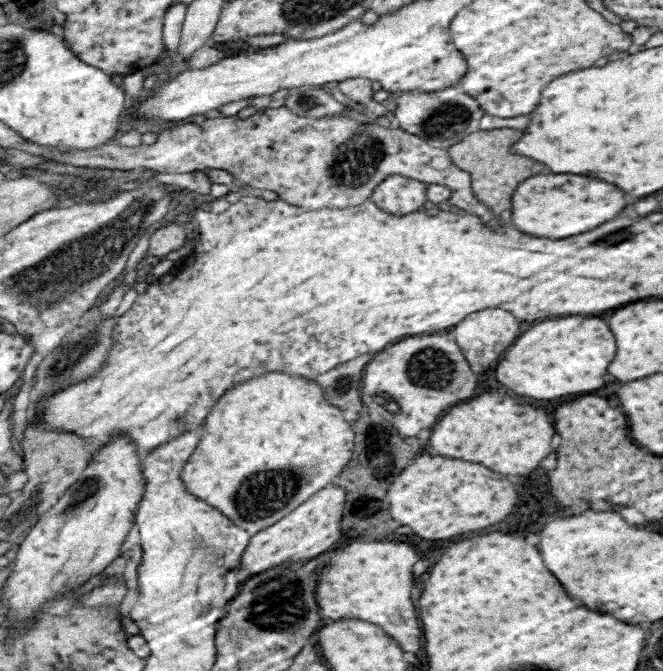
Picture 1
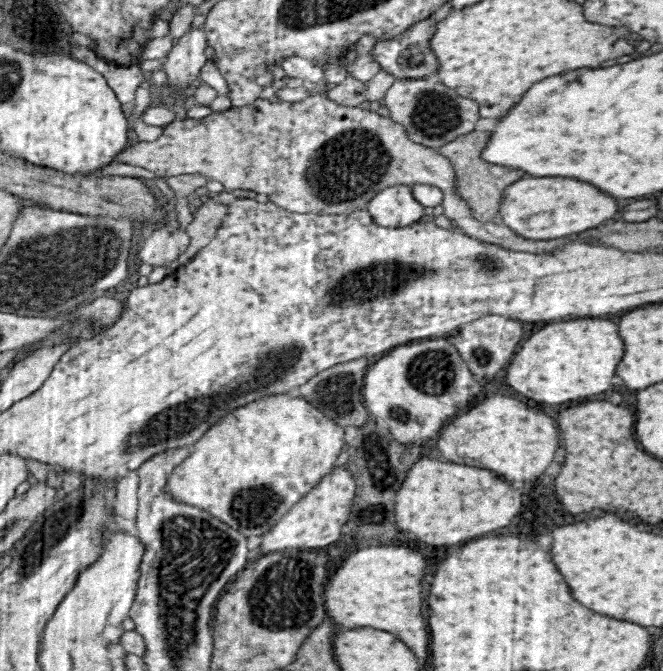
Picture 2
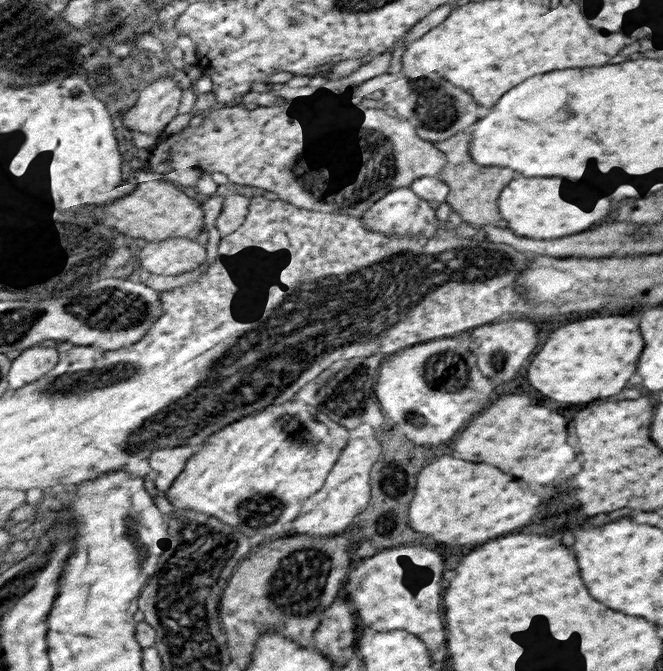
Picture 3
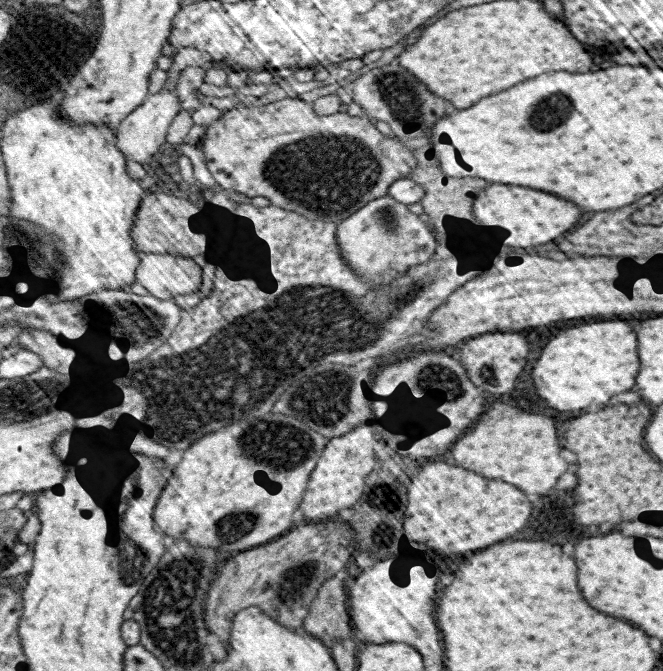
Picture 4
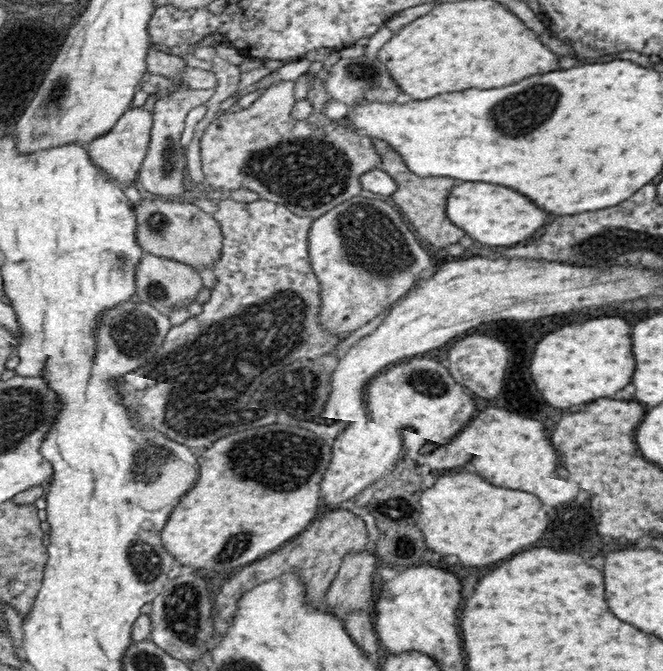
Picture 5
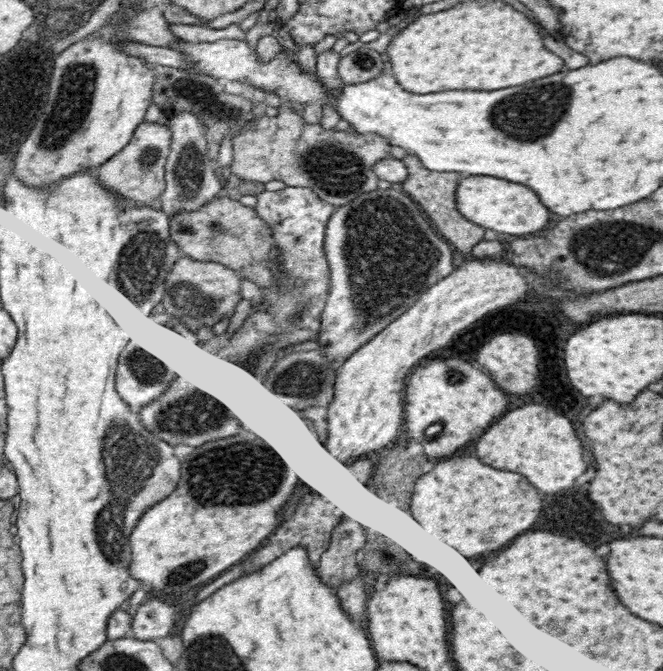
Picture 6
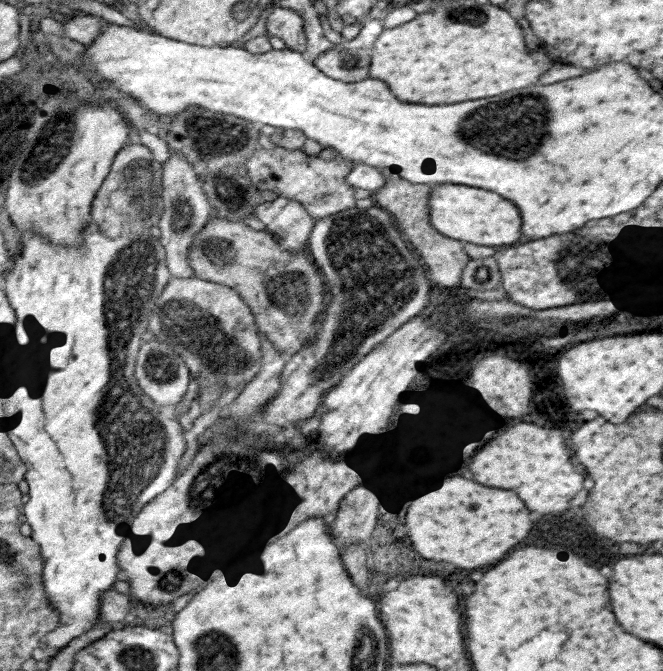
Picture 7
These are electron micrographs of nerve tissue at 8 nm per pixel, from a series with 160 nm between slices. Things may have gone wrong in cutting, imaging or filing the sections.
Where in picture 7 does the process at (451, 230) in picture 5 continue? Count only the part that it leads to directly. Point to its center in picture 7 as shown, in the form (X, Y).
(443, 259)

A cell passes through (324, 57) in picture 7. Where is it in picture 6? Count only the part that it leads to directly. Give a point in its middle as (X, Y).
(363, 65)

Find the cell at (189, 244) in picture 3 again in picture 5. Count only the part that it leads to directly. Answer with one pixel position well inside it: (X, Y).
(167, 285)

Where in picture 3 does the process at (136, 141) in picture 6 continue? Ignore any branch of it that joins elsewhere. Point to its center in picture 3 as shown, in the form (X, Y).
(160, 103)

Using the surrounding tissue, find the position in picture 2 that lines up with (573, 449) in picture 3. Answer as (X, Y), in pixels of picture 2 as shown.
(562, 454)

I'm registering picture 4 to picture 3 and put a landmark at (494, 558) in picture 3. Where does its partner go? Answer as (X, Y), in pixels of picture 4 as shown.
(483, 563)

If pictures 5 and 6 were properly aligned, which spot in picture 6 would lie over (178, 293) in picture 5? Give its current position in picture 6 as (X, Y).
(202, 286)

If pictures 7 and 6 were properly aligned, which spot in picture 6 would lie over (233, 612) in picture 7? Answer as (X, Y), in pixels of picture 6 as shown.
(229, 618)

